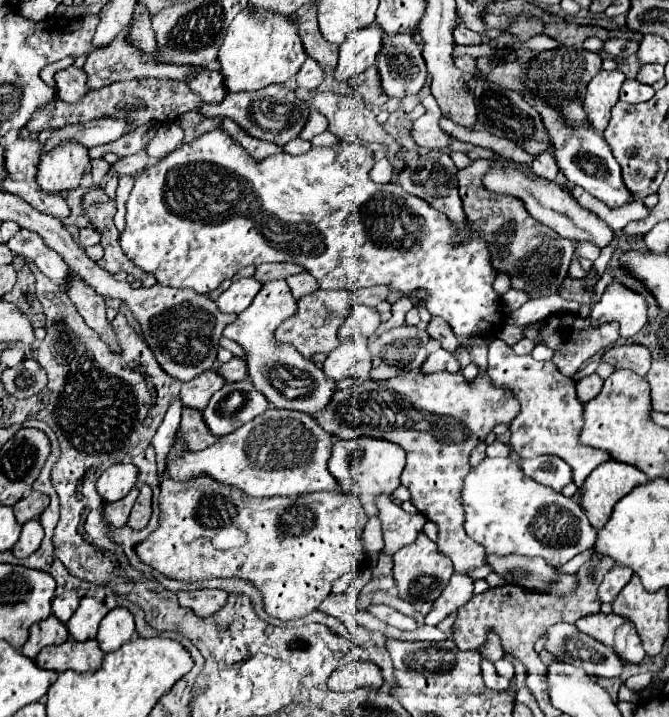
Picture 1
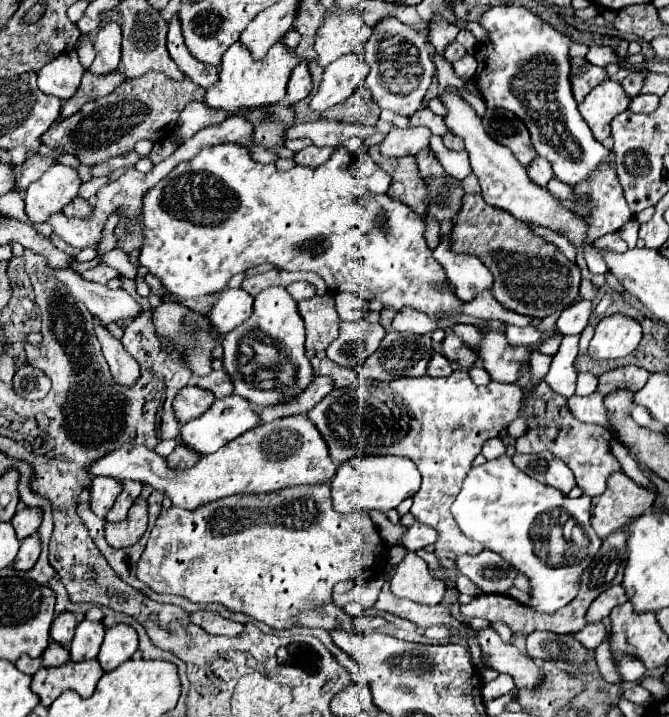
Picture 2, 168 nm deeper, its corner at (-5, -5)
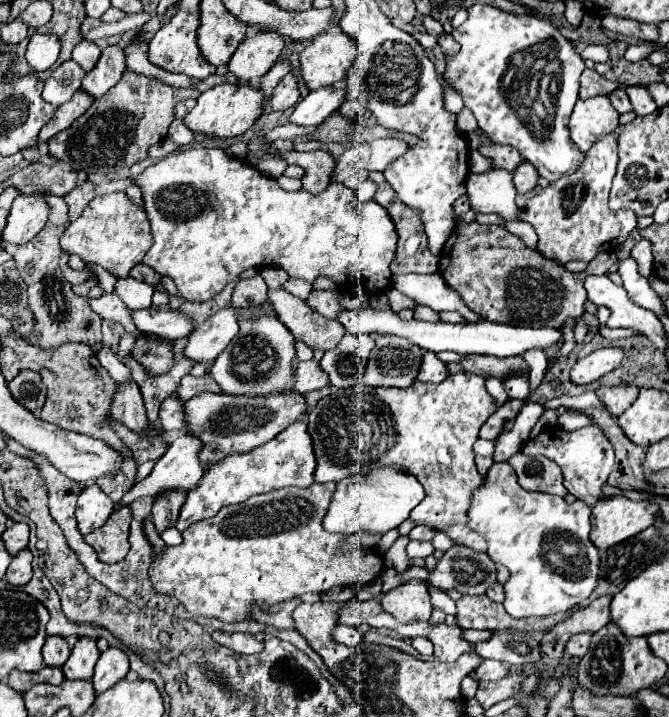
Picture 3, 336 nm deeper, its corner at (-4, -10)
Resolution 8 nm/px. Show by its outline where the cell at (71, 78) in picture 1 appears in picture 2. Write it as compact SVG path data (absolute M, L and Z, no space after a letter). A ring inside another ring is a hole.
M76 51L62 53L58 59L38 71L38 89L66 101L76 93L82 73L84 67L80 65Z

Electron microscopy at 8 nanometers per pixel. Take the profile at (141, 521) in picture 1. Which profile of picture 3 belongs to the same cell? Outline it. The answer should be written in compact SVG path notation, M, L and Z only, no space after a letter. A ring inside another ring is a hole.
M123 506L111 514L105 526L87 534L85 542L95 548L99 560L107 564L119 562L129 552L129 524L131 524L131 508Z

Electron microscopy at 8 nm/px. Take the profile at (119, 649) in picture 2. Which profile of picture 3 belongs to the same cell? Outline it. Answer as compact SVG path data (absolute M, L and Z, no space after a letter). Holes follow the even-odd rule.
M109 646L101 658L97 660L95 666L95 674L93 674L93 686L95 692L105 692L109 690L113 684L117 684L125 674L129 672L129 656L125 650L121 648L113 648Z

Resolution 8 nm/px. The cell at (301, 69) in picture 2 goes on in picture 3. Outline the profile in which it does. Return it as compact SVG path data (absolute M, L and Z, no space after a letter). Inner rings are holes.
M287 74L277 88L273 90L269 104L273 110L287 110L299 102L299 88L297 88L297 78L293 74Z

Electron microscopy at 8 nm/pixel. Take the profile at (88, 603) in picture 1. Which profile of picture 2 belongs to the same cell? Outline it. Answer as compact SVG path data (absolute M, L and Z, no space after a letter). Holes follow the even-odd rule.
M84 619L76 627L76 635L70 643L70 661L86 661L96 659L102 639L104 639L104 625L100 621L88 621Z

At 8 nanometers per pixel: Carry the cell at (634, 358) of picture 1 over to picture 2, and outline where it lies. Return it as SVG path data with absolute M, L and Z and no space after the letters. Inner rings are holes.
M628 365L622 369L612 369L606 371L604 375L600 375L600 383L598 383L598 391L606 397L606 393L614 393L614 389L630 389L630 393L640 391L646 385L648 379L648 371Z

